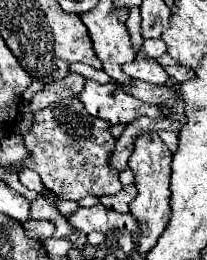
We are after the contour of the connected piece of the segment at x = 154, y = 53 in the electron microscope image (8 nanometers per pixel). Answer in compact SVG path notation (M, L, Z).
M145 40L143 52L145 52L145 56L157 60L161 54L165 54L165 42L163 40Z

